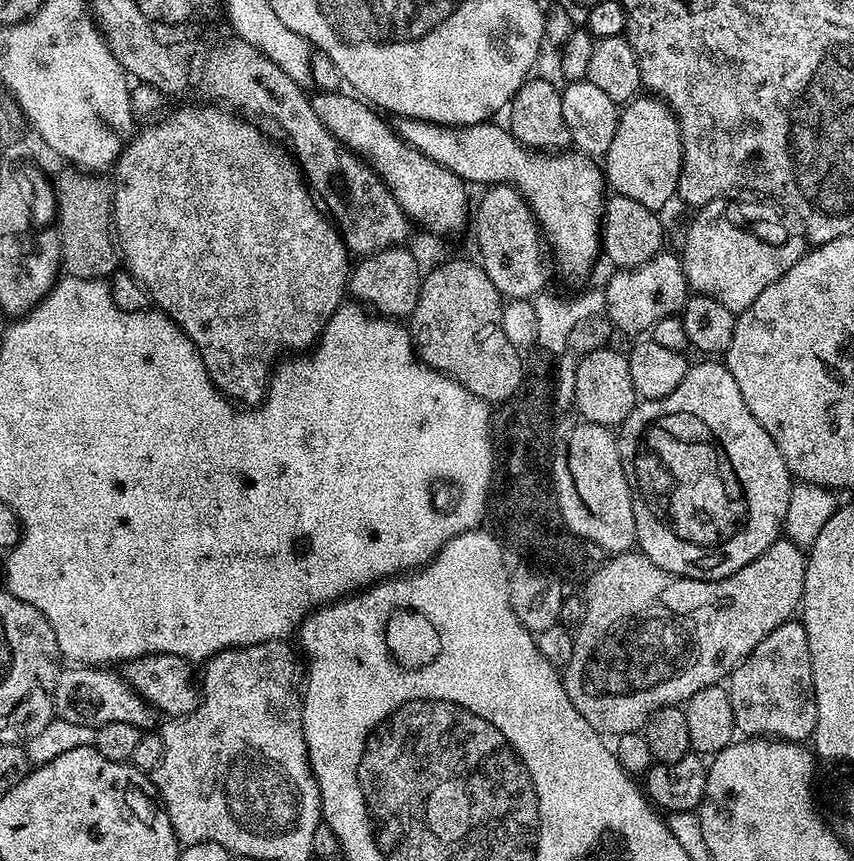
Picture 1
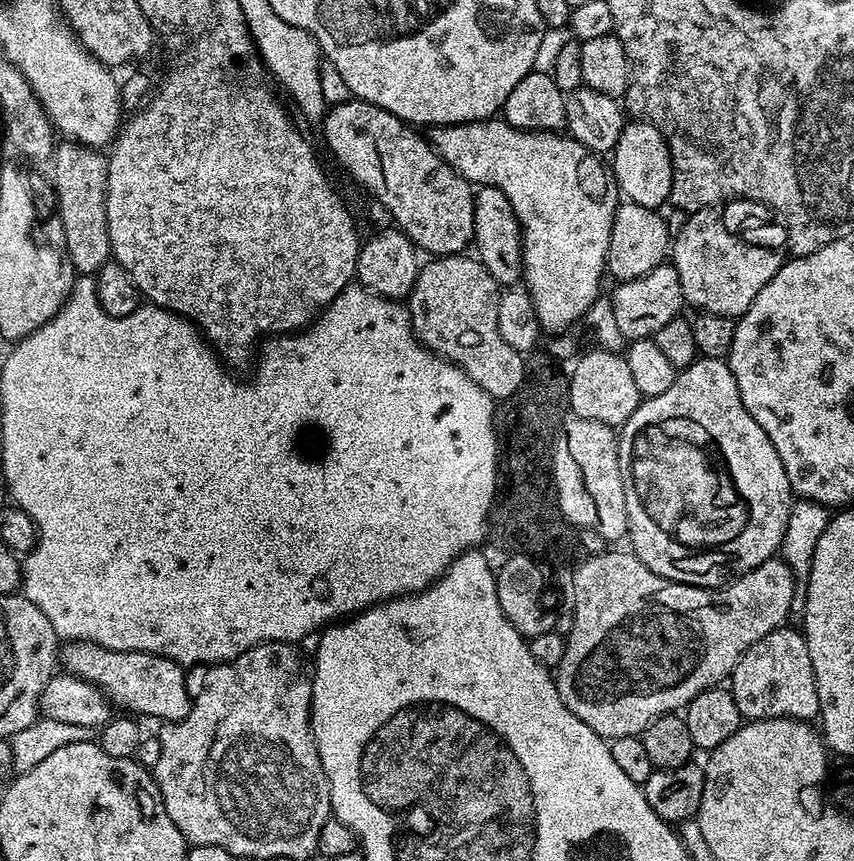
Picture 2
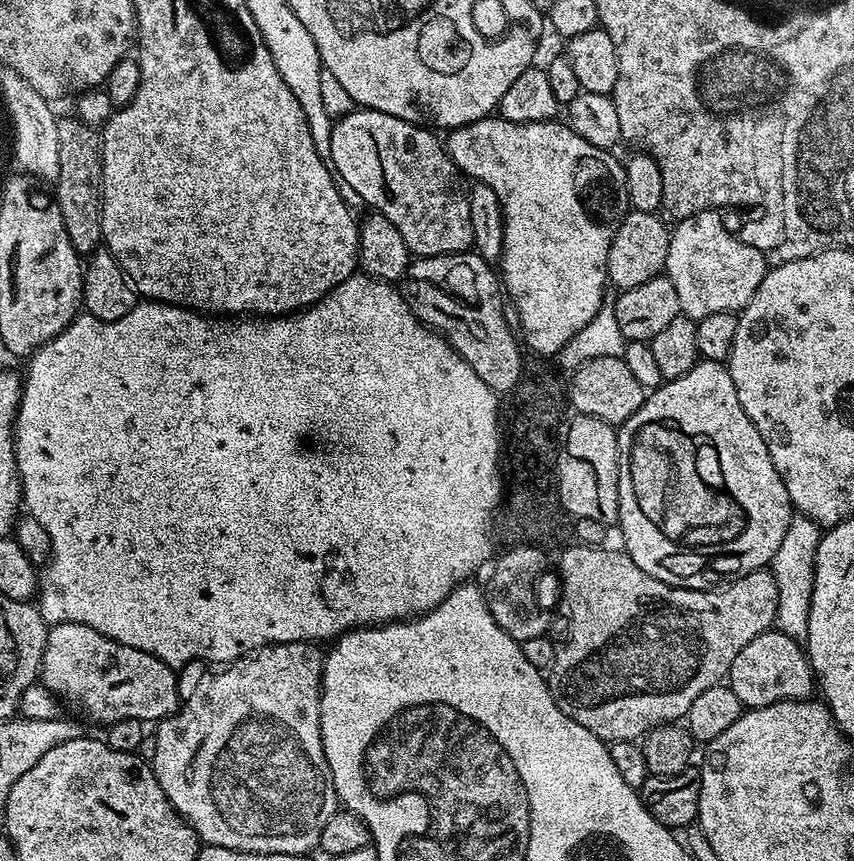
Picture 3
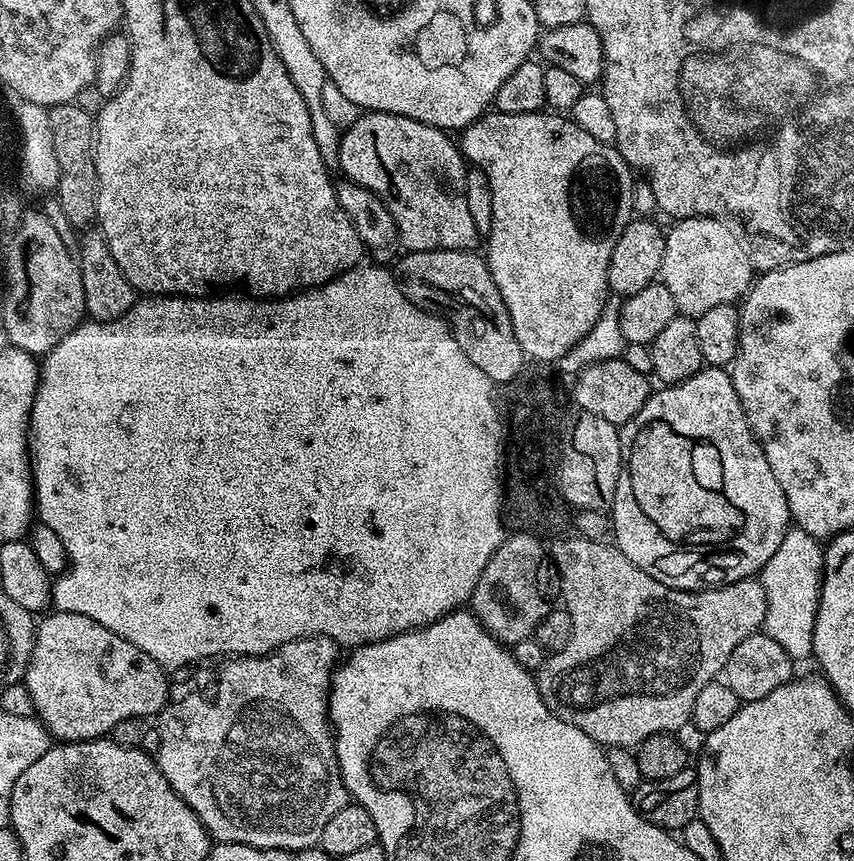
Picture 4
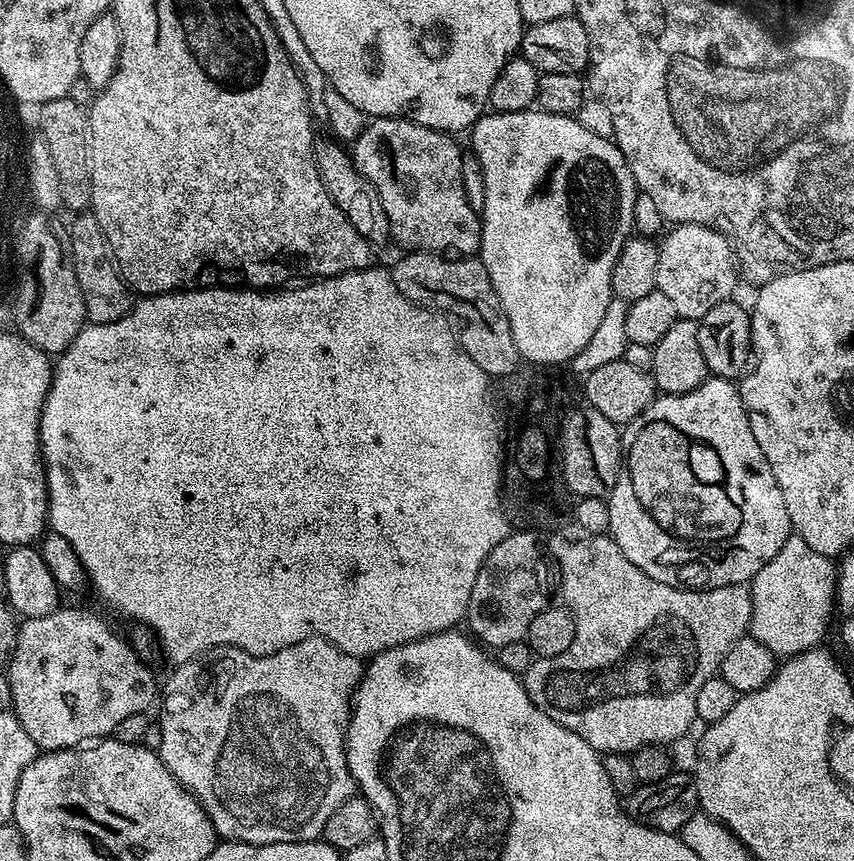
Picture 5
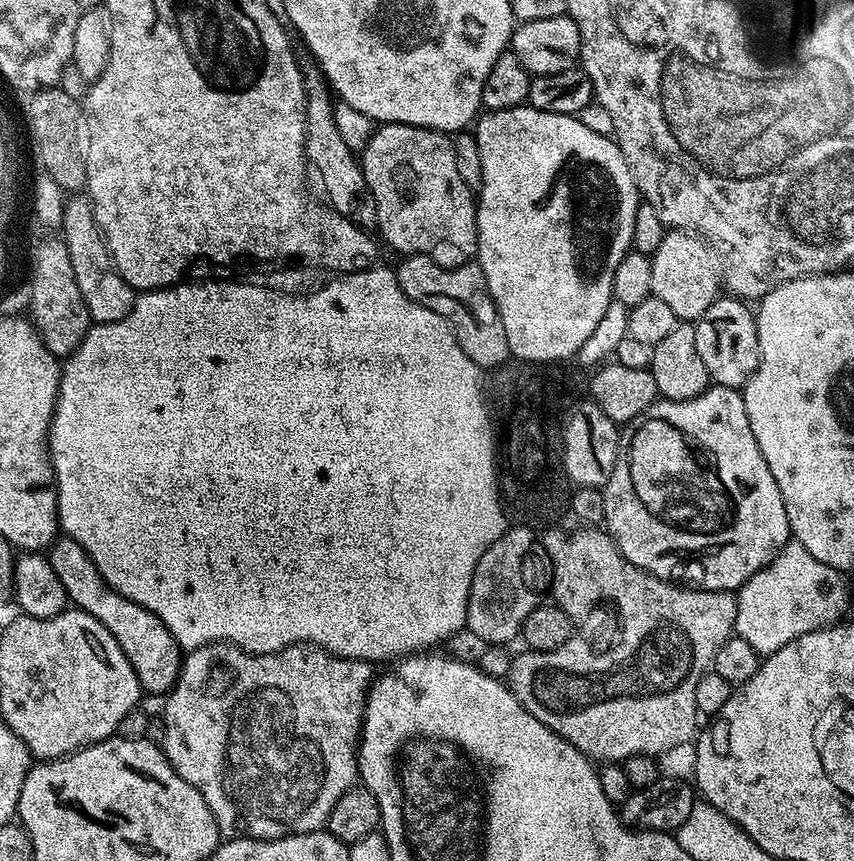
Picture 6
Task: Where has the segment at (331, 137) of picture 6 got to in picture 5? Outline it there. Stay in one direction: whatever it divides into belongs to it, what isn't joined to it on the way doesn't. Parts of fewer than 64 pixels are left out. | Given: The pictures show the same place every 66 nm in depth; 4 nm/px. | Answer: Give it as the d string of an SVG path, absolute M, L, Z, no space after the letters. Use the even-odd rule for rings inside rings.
M335 139L320 140L316 145L316 165L322 178L322 186L334 198L338 210L346 214L349 228L354 229L366 242L373 246L389 243L392 240L390 218L386 218L386 210L382 210L382 198L378 198L378 190L356 169L349 149L341 146ZM340 147L340 148L339 148Z

